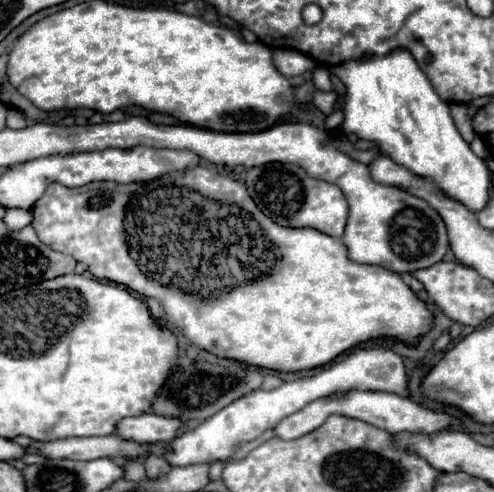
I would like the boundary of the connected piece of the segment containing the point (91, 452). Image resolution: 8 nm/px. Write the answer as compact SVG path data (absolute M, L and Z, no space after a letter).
M116 435L106 437L66 437L56 441L34 441L24 447L26 453L42 455L46 459L96 459L96 457L142 457L148 453L148 445L136 445L134 441L120 441Z

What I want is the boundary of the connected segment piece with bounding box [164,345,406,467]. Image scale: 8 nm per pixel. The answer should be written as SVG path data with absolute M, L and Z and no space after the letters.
M358 347L352 353L336 359L316 371L312 377L300 377L294 381L282 383L278 389L264 391L256 389L256 393L248 393L248 397L240 397L232 405L220 409L220 413L208 417L200 425L186 429L180 433L164 451L164 459L172 467L186 467L196 463L212 463L212 461L228 461L236 451L236 445L258 439L266 429L274 429L288 413L296 413L308 405L308 401L316 401L316 397L326 397L328 393L348 391L348 389L372 389L372 391L390 391L396 395L406 395L406 379L404 379L404 361L402 357L384 347Z

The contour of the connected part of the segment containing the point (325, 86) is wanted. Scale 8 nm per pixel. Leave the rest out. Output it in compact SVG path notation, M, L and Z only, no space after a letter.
M314 67L314 69L312 69L312 79L314 79L314 85L316 85L320 91L332 91L332 83L330 83L330 77L328 77L328 71L326 71L326 69Z

